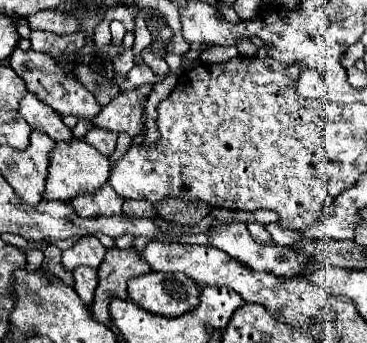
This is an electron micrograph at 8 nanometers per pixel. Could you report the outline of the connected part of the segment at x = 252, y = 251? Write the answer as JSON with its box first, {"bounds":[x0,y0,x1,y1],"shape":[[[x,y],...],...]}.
{"bounds":[209,223,305,277],"shape":[[[229,223],[229,225],[219,225],[217,229],[211,227],[209,229],[209,243],[225,253],[229,253],[233,259],[239,259],[241,263],[245,263],[247,267],[253,267],[255,271],[267,271],[267,273],[275,273],[275,275],[283,275],[283,277],[293,277],[303,273],[303,265],[305,265],[305,257],[295,253],[289,247],[267,247],[267,245],[259,245],[253,241],[253,237],[247,231],[247,225],[243,223]]]}

